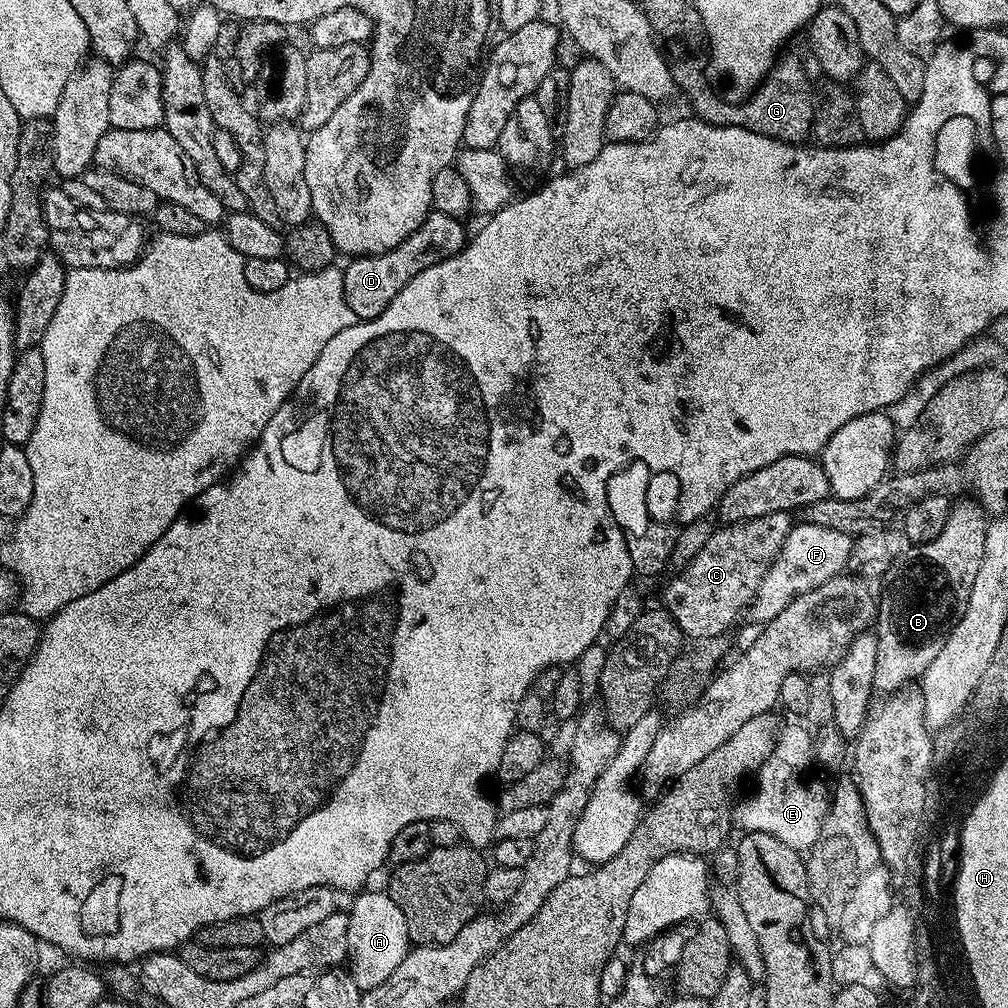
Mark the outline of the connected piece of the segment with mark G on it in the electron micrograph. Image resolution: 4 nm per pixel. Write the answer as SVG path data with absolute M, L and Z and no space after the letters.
M794 54L779 57L760 86L747 100L738 104L725 100L710 83L705 69L696 68L694 61L680 60L677 64L673 63L671 69L676 91L681 97L684 95L685 102L692 107L691 115L695 119L714 126L738 126L751 133L788 143L803 143L811 135L816 105L814 88Z

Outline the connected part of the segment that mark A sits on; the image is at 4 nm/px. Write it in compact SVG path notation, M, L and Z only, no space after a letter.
M364 890L355 897L348 913L348 959L347 971L360 987L361 993L371 993L374 986L382 986L398 966L402 966L402 958L406 958L410 947L406 930L406 914L398 910L398 902L388 895L387 891L368 892Z

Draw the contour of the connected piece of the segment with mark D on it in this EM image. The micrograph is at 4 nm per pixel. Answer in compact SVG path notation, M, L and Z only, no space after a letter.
M432 210L408 238L398 242L398 246L394 246L394 250L386 250L382 254L373 256L351 257L347 261L348 265L343 265L342 271L344 273L344 301L352 311L353 317L357 321L378 318L378 314L382 314L382 310L386 310L386 306L390 306L390 302L394 302L394 298L400 293L402 286L406 286L406 282L410 282L410 278L422 274L422 270L426 270L446 258L459 256L460 251L470 239L470 232L464 229L464 223L465 221L459 216L447 216Z

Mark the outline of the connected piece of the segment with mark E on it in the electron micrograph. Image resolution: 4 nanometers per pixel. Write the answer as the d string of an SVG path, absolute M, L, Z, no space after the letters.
M797 726L788 728L776 737L776 747L766 758L766 762L755 773L756 789L741 802L735 805L732 812L732 823L741 833L761 832L770 834L770 838L778 838L778 842L786 842L786 846L797 850L810 850L820 839L820 831L824 825L824 815L830 803L826 795L816 797L804 785L804 771L813 767L812 739L807 728Z

